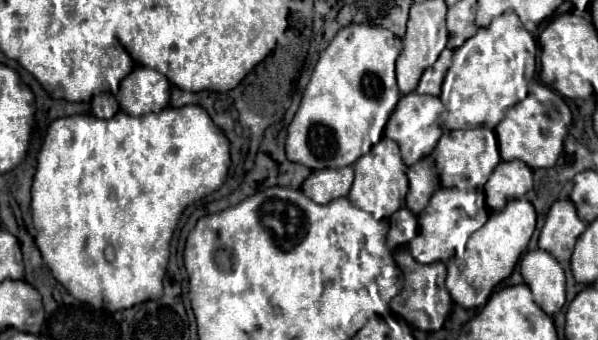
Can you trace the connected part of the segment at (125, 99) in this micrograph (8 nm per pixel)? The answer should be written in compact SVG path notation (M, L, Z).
M138 66L126 76L115 95L120 108L130 116L160 112L170 100L170 82L158 70Z

